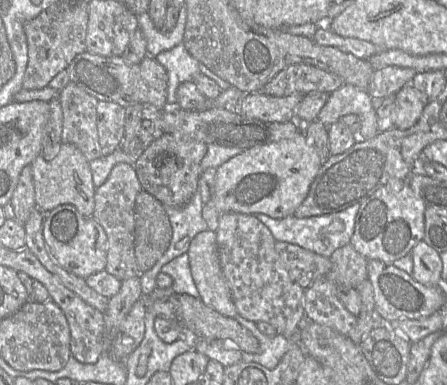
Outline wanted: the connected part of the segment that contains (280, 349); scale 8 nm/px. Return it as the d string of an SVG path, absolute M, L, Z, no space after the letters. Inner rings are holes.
M236 315L234 319L247 328L257 338L260 344L260 353L251 354L242 352L241 361L243 362L255 362L268 369L274 369L293 344L291 340L281 334L277 334L274 337L268 337L262 334L256 323L240 315Z

